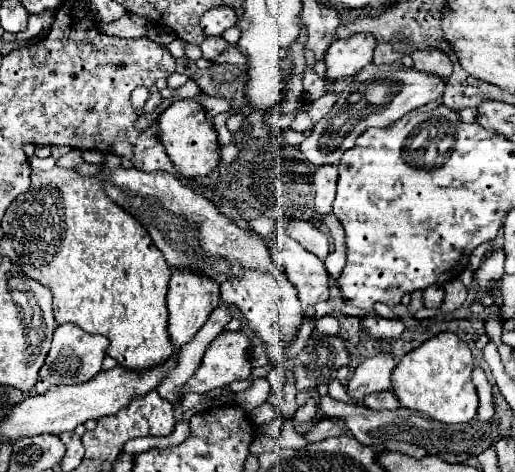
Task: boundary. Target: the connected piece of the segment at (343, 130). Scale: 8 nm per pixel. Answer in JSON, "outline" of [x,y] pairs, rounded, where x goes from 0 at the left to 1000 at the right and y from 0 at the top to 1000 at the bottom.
{"outline":[[[713,138],[682,176],[658,197],[654,218],[643,235],[608,269],[604,286],[577,311],[592,337],[608,350],[654,350],[666,320],[689,307],[689,294],[717,269],[751,269],[759,256],[783,248],[786,239],[852,214],[864,197],[864,167],[841,155],[821,155],[810,146],[767,146],[767,138]]]}

